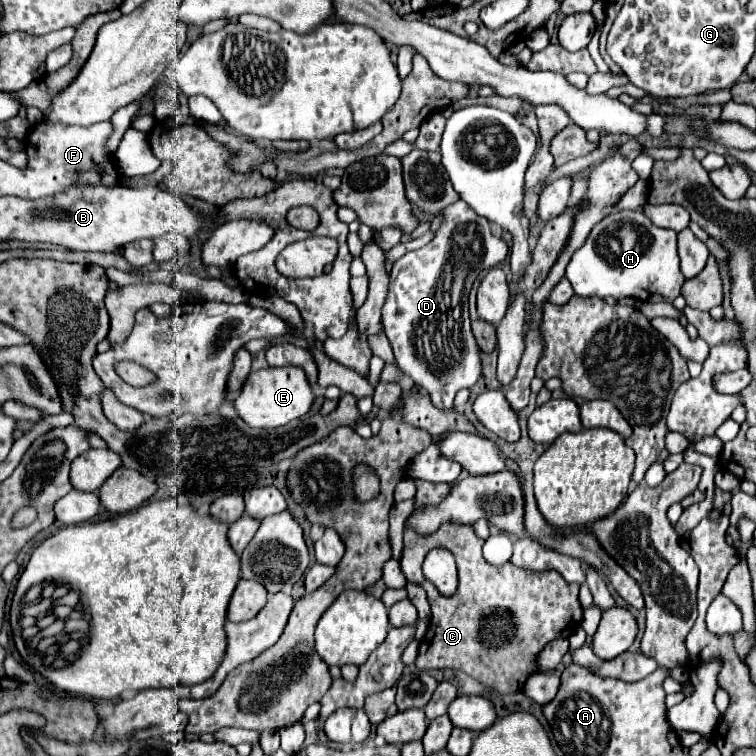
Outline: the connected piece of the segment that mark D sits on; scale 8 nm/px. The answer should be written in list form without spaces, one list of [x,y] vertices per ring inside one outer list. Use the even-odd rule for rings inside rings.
[[[464,201],[452,203],[442,211],[442,215],[444,223],[428,245],[410,251],[394,261],[390,293],[382,309],[382,325],[386,337],[394,347],[398,369],[402,369],[416,385],[424,387],[438,409],[450,409],[454,395],[464,387],[472,387],[482,377],[480,347],[476,345],[470,331],[468,291],[472,289],[472,283],[480,271],[484,271],[486,267],[494,267],[506,259],[508,245],[500,237],[492,235],[488,219],[476,215]]]

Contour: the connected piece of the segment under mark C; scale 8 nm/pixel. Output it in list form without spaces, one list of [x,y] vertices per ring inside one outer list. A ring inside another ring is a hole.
[[[444,523],[436,533],[428,537],[418,537],[412,531],[404,531],[404,551],[400,559],[400,569],[410,583],[416,583],[426,589],[428,603],[432,607],[430,627],[420,641],[420,653],[416,659],[416,667],[422,671],[430,669],[460,669],[480,681],[482,685],[496,689],[498,693],[516,693],[524,687],[526,679],[536,673],[536,655],[542,647],[558,637],[570,637],[580,621],[582,607],[578,603],[578,585],[570,585],[562,579],[558,571],[524,571],[514,563],[504,563],[500,567],[492,567],[482,557],[482,539],[472,531],[470,525]],[[434,547],[444,547],[454,553],[458,565],[458,589],[454,595],[442,595],[434,583],[430,583],[422,573],[422,561],[426,553]]]

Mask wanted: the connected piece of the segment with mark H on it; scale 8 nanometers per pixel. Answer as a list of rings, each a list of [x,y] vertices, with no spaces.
[[[614,211],[604,221],[600,221],[594,231],[584,241],[584,247],[576,249],[568,267],[566,279],[572,283],[572,289],[580,297],[636,297],[642,301],[674,301],[680,295],[682,283],[686,277],[680,271],[680,259],[676,251],[676,233],[672,229],[660,229],[642,211]]]

